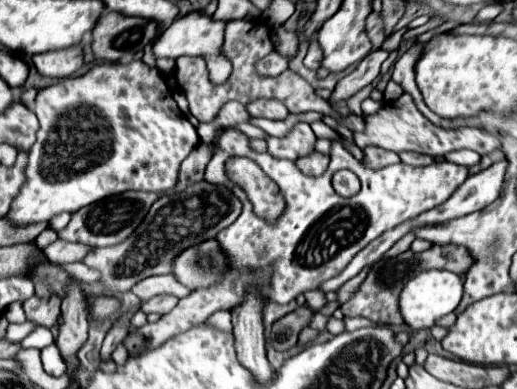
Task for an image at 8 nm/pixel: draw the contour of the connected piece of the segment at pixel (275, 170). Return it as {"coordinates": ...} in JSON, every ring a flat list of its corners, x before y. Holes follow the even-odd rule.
{"coordinates":[[236,128,222,130,214,146,216,152,206,166,204,180,214,186,228,187,242,203,242,214,236,218,236,222,230,228,220,230,216,236,222,250,232,260,232,270,224,282,206,290,190,292,178,302,178,306,174,306,174,310,170,310,170,314,164,314,162,320,142,326,140,330,150,340,150,348,156,348,162,342,190,330,192,326,202,324,218,310,234,310,234,306,240,306,242,298,246,298,246,286,250,286,250,282,262,286,262,298,266,298,266,304,286,304,308,288,318,288,318,282,340,274,348,262,374,238,406,218,414,218,420,212,446,202,466,180,466,166,458,166,448,160,430,166,406,166,400,162,382,170,368,170,338,138,334,138,330,146,330,166,318,178,304,176,290,160,280,160,268,152,252,150,248,138],[230,156,246,156,254,160,280,186,288,206,276,226,270,226,254,216,252,204,248,202,244,190,239,186,230,186,230,180,224,174,224,162],[344,168,352,170,360,178,362,192,358,192,354,198,342,198,332,188,332,174]]}

